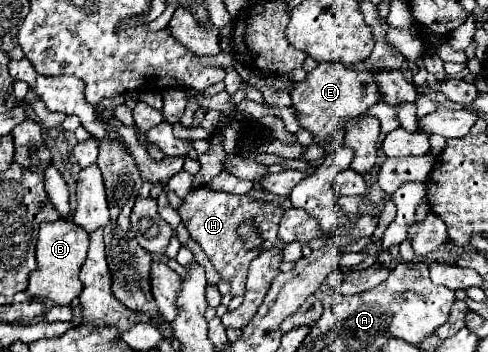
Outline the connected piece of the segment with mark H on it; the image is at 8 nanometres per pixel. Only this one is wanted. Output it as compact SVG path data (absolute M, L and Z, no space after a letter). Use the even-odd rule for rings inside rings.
M199 186L183 198L179 212L181 212L181 218L183 218L191 238L203 248L203 252L209 256L209 260L213 262L213 266L221 274L221 278L231 282L233 300L229 304L229 310L235 310L243 302L249 264L259 254L259 250L245 248L245 240L237 234L237 228L241 222L251 222L251 224L255 224L257 232L261 234L261 230L263 230L261 224L279 224L285 210L277 202L261 202L251 196L235 196L235 194L227 194L227 192L215 192L209 186Z

